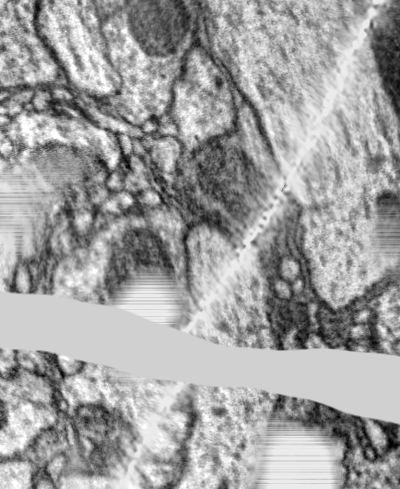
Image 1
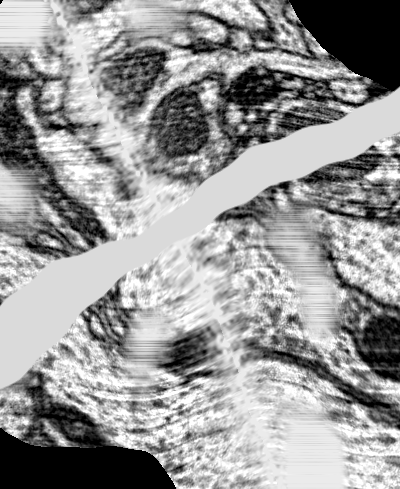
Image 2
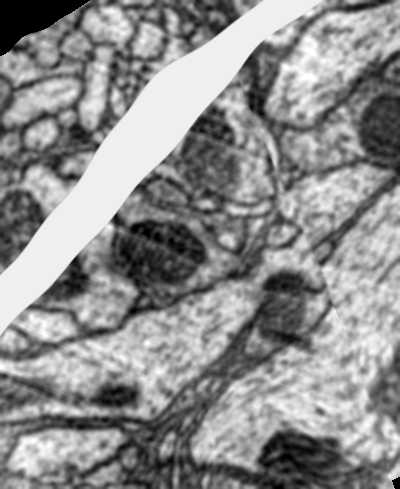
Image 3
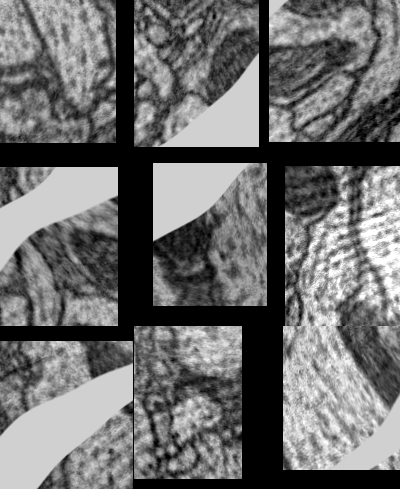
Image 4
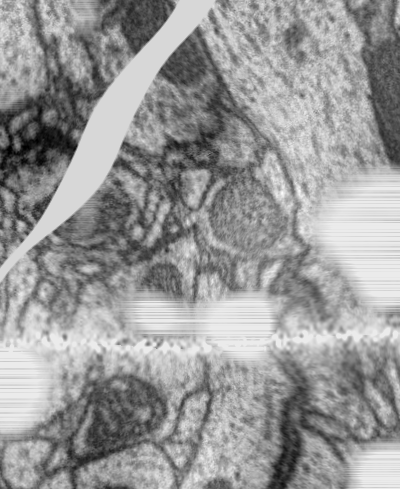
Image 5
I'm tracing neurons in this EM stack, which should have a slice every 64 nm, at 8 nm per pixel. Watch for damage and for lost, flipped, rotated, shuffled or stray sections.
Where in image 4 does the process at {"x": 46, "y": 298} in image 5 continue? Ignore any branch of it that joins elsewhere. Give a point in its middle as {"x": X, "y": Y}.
{"x": 145, "y": 89}

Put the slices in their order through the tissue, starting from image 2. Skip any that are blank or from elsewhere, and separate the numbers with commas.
2, 4, 3, 1, 5

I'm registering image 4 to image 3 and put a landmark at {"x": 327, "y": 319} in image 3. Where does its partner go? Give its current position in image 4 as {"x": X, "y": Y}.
{"x": 385, "y": 287}

